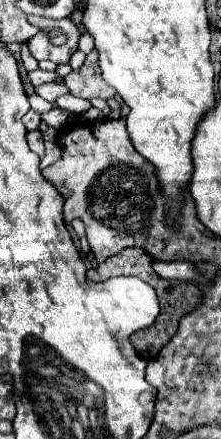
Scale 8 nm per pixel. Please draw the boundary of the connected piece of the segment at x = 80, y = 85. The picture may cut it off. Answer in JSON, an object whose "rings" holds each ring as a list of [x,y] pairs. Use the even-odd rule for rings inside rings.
{"rings":[[[97,50],[87,54],[87,60],[81,66],[81,70],[65,76],[65,86],[69,88],[69,92],[73,96],[79,96],[79,98],[103,98],[103,100],[107,100],[107,98],[115,96],[115,90],[101,78]]]}

